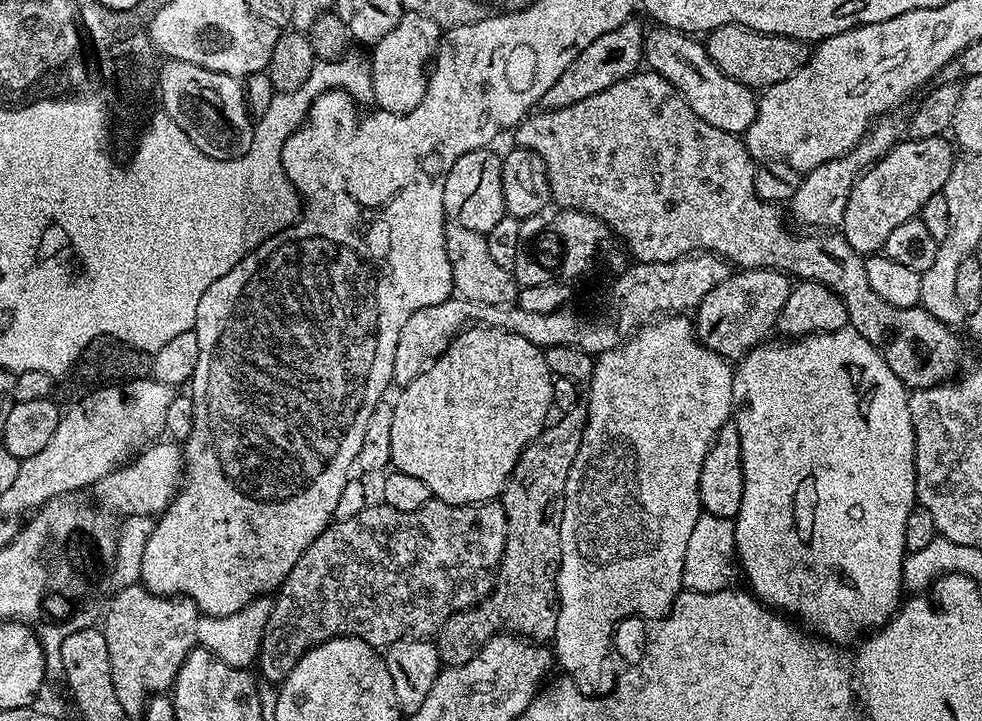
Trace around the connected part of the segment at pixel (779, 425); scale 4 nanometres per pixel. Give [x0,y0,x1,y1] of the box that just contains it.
[731,326,917,646]

